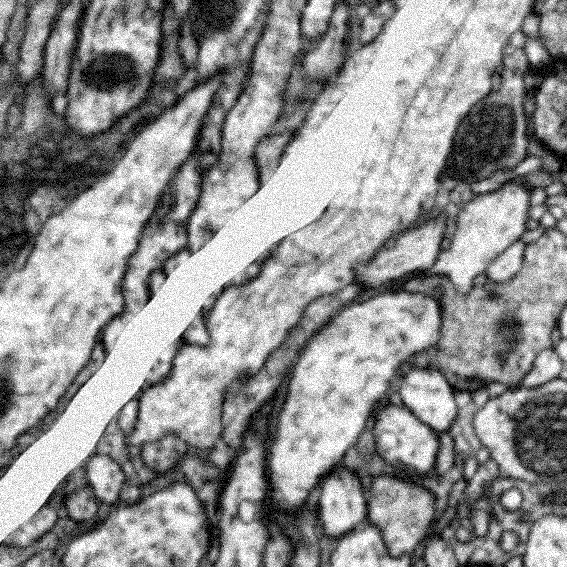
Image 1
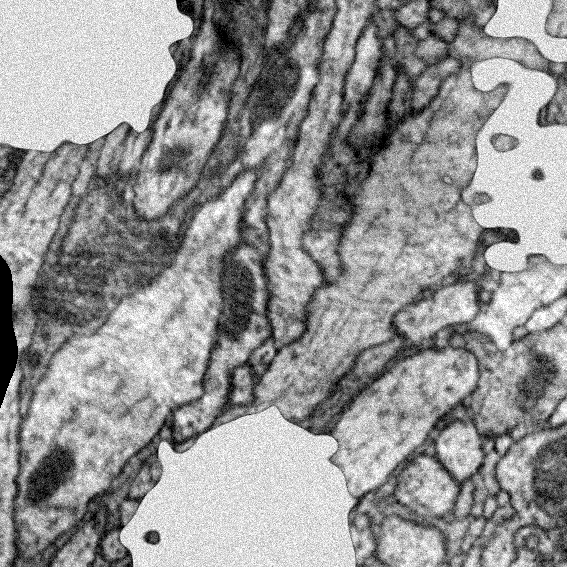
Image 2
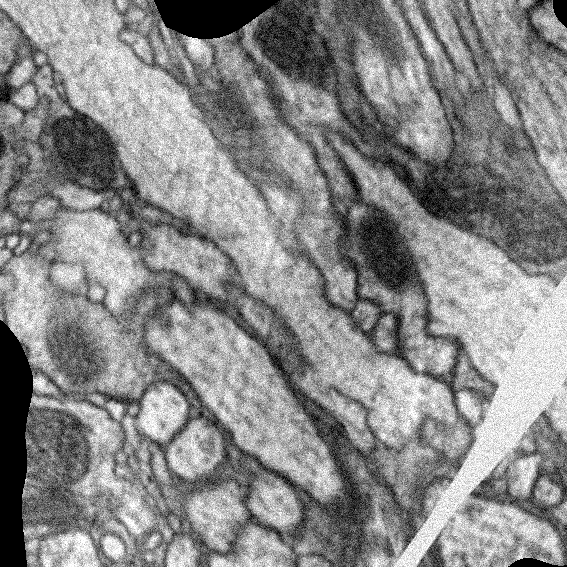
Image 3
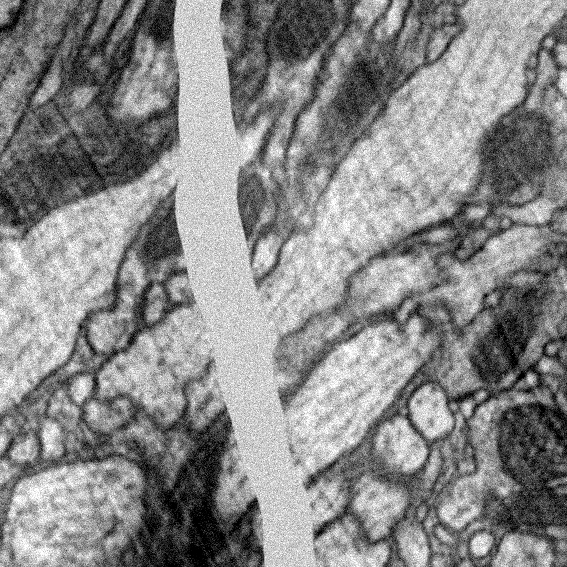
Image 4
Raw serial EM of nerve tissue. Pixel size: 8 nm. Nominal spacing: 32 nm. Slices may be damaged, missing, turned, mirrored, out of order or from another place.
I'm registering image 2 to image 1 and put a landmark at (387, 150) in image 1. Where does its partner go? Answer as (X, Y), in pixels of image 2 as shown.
(416, 211)

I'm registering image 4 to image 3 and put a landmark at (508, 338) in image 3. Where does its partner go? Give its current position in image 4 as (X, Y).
(41, 320)

